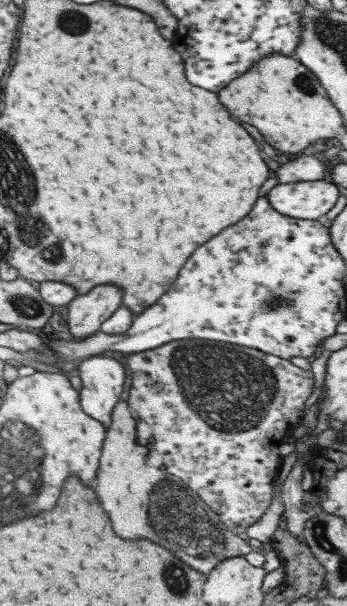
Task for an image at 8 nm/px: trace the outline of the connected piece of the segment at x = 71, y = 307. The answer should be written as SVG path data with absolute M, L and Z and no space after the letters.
M95 285L66 305L66 324L74 339L84 340L99 331L100 325L121 304L123 293L114 285Z

